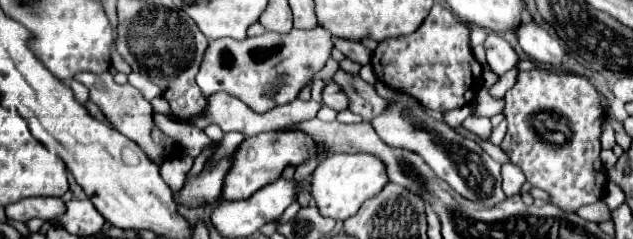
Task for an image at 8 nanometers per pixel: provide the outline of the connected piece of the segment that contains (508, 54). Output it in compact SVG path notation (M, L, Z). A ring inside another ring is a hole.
M495 32L487 34L487 40L483 42L485 46L485 56L487 56L487 64L495 70L495 74L505 74L507 70L511 70L517 64L517 54L515 50L509 46L509 42L505 38L501 38Z

